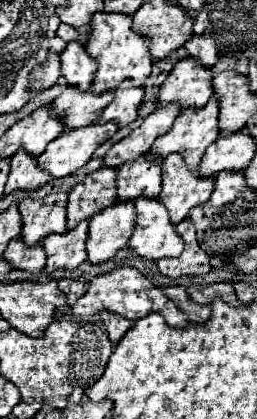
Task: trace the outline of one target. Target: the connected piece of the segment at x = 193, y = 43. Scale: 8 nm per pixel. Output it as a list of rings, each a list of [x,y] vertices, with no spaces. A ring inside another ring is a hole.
[[[193,33],[191,39],[185,43],[185,49],[189,51],[191,57],[205,63],[205,67],[213,67],[213,63],[217,61],[217,45],[211,33],[203,33],[203,35]]]

